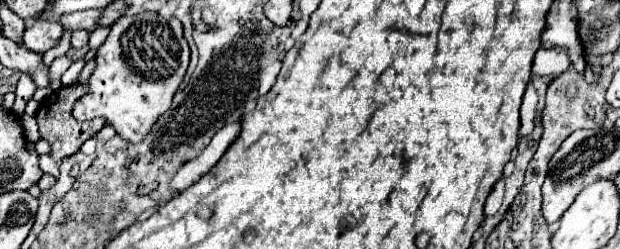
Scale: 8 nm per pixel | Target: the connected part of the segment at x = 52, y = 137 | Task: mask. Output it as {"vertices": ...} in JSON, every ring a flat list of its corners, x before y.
{"vertices":[[71,85,71,87,61,87,57,91,53,91,47,99,41,101,41,107,37,111,37,123,39,123,39,133,43,139,47,139,51,143,51,157,55,161,61,161,73,153,77,153,77,149,91,137,95,135,103,125,105,121,97,121,97,123,79,123,71,117,71,109,73,109,73,103,83,97,87,93,87,85]]}

